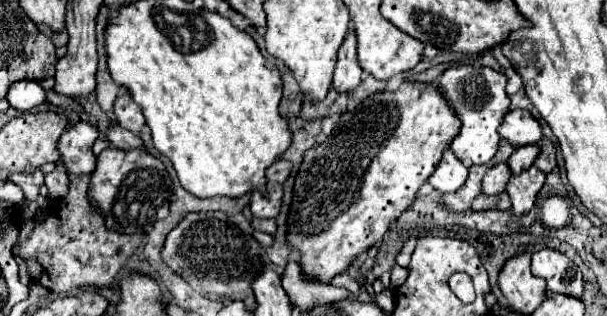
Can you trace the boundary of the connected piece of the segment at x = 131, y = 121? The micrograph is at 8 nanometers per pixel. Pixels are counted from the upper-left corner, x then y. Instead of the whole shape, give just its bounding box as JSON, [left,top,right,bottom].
[115,88,145,134]

